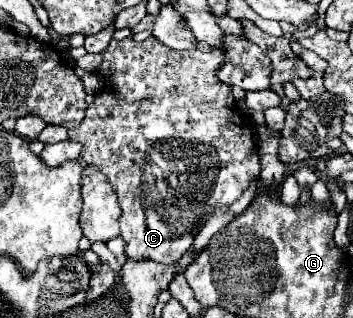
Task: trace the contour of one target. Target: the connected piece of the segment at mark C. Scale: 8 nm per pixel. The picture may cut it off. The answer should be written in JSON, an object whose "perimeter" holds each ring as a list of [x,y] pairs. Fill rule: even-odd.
{"perimeter":[[[128,36],[124,40],[112,40],[110,46],[106,48],[106,52],[102,52],[102,58],[104,60],[98,66],[98,72],[104,76],[104,88],[96,94],[94,102],[86,108],[86,116],[84,116],[82,124],[68,132],[68,138],[82,144],[80,158],[86,164],[96,166],[112,182],[112,186],[118,192],[118,202],[120,202],[120,208],[122,208],[120,236],[126,242],[126,246],[124,246],[126,258],[128,260],[154,260],[154,262],[162,262],[162,264],[174,264],[192,246],[194,236],[200,232],[202,224],[212,216],[212,212],[218,206],[232,204],[236,198],[240,198],[240,194],[250,184],[250,180],[258,178],[260,158],[258,158],[258,150],[256,150],[256,144],[254,144],[254,122],[252,122],[250,116],[240,112],[240,108],[236,106],[236,102],[230,94],[230,86],[226,86],[224,82],[220,82],[216,78],[216,68],[224,60],[224,52],[218,50],[218,48],[208,48],[208,44],[198,42],[196,48],[178,52],[178,50],[166,48],[164,44],[160,44],[152,36],[144,42],[136,42],[136,40],[132,40],[132,36]]]}

